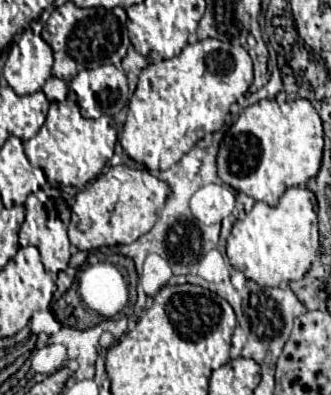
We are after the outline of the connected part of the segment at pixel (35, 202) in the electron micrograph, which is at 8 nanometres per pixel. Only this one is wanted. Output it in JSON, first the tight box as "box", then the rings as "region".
{"box":[18,193,71,273],"region":[[[31,193],[25,201],[25,221],[21,225],[18,234],[18,242],[21,245],[35,245],[41,253],[45,269],[59,273],[67,269],[69,257],[71,257],[71,243],[67,237],[67,229],[59,219],[56,207],[51,199],[43,193]]]}

